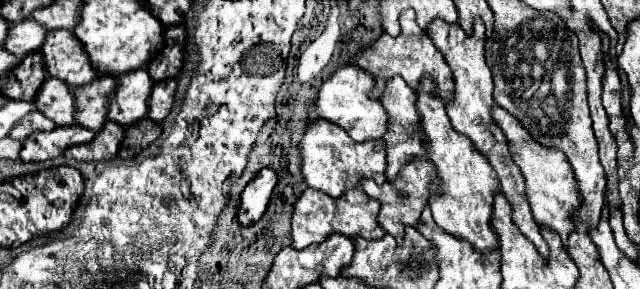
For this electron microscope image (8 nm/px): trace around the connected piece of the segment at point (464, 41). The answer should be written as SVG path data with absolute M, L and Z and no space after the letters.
M434 19L428 25L426 35L432 39L436 49L444 55L444 59L450 65L452 75L454 75L454 95L446 103L446 111L448 111L448 117L450 117L450 123L452 123L454 131L458 131L460 135L466 135L468 139L472 139L474 147L492 163L494 171L498 173L502 193L506 195L508 203L512 205L512 219L514 219L514 223L518 225L520 233L526 235L536 245L540 255L548 257L546 241L540 235L538 223L530 215L530 205L528 205L526 195L524 195L522 173L514 165L514 161L510 159L510 151L508 151L508 143L504 139L504 133L490 119L490 107L494 105L494 99L492 99L492 73L490 73L490 67L486 65L486 59L484 59L484 39L486 37L484 37L484 23L482 23L482 19L476 19L472 35L466 35L460 29L458 23L444 23L442 19Z

